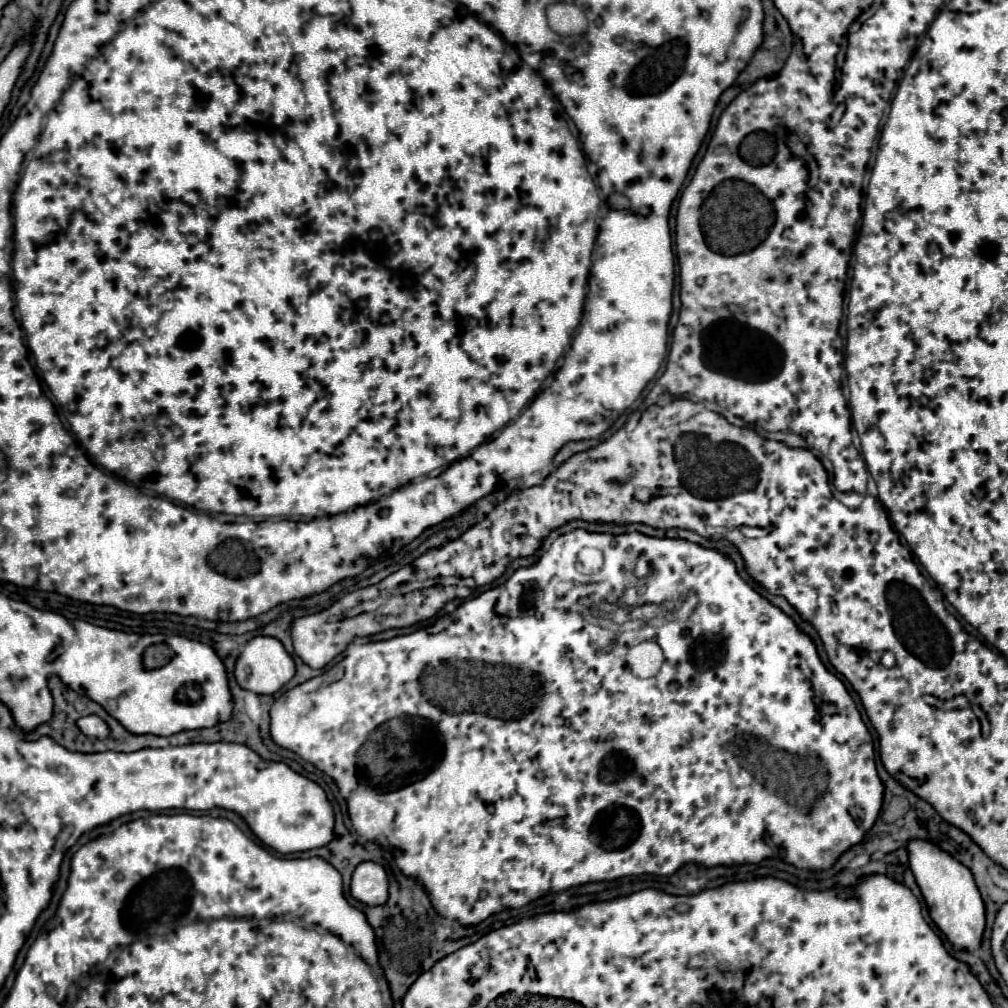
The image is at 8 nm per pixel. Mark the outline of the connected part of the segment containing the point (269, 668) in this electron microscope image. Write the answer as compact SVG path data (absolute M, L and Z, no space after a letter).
M259 635L259 637L249 639L243 653L235 661L237 683L241 685L241 689L253 691L257 695L271 695L271 693L279 691L287 681L291 681L293 675L295 675L295 663L293 663L291 655L285 651L285 647L281 645L281 641L275 637Z

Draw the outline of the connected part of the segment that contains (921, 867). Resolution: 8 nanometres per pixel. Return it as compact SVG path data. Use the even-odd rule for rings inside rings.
M909 843L909 865L915 881L929 907L933 923L941 929L947 941L959 951L977 951L981 947L985 931L985 905L973 875L967 867L961 867L955 859L949 859L945 851L937 851L933 843Z

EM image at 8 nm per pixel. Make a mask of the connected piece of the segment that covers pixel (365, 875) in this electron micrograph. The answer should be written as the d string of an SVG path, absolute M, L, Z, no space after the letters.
M365 861L359 863L351 877L351 895L355 901L375 907L387 901L387 873L381 865Z

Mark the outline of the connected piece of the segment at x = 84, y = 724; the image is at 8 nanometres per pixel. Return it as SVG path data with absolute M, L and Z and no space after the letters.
M87 715L85 719L79 719L77 721L79 729L87 735L87 737L95 737L95 739L105 739L109 735L109 727L107 723L97 717L97 715Z

